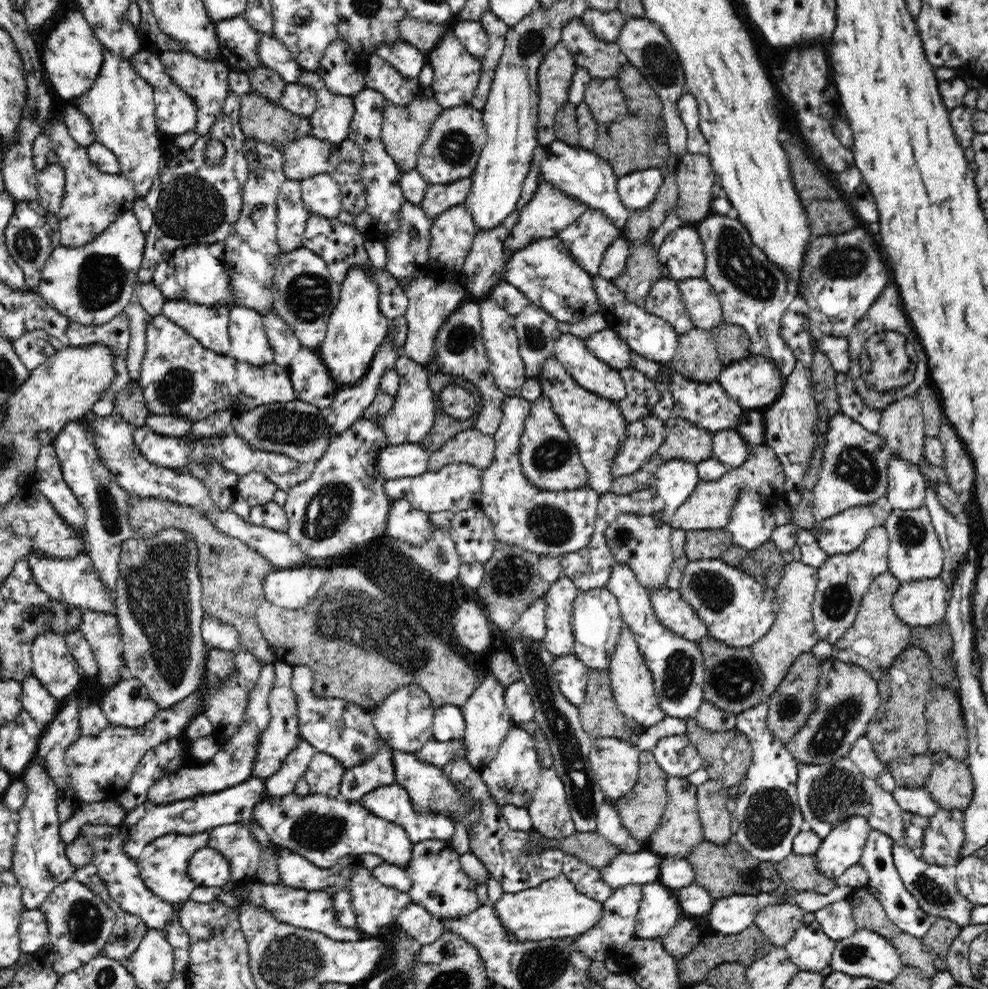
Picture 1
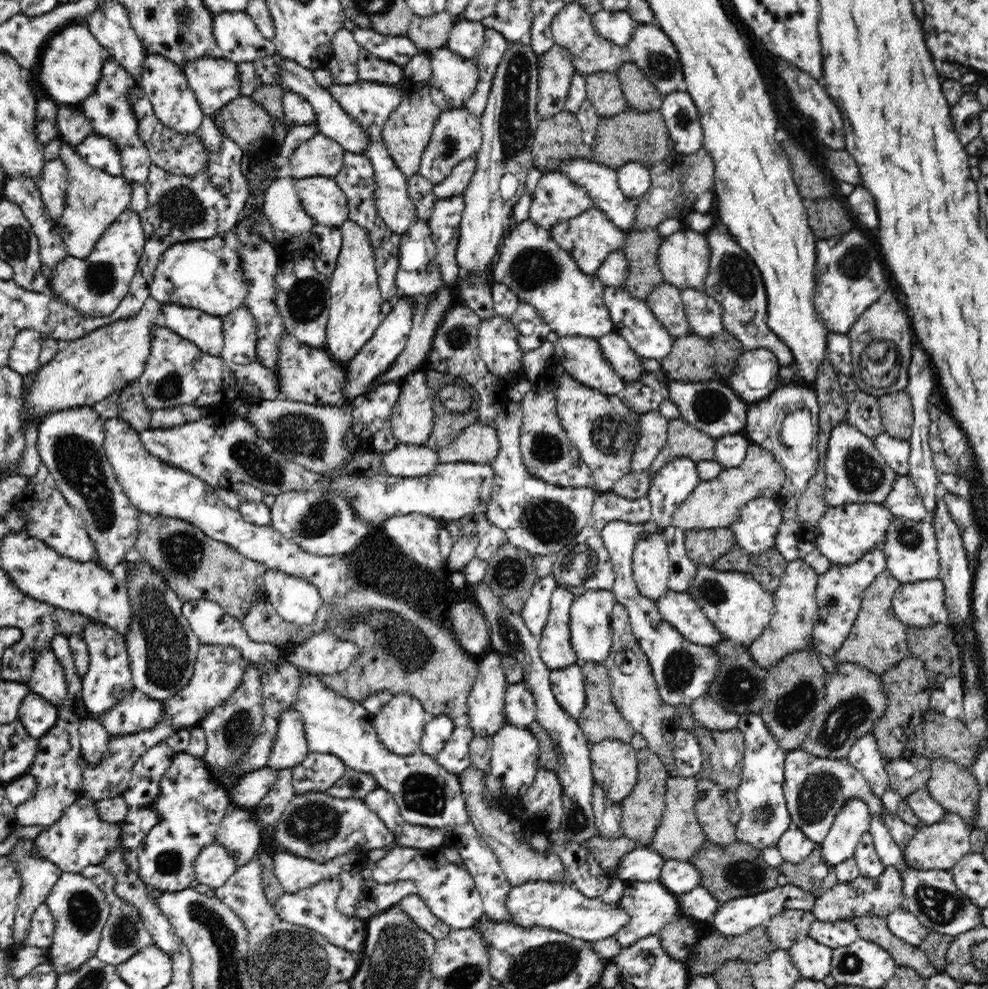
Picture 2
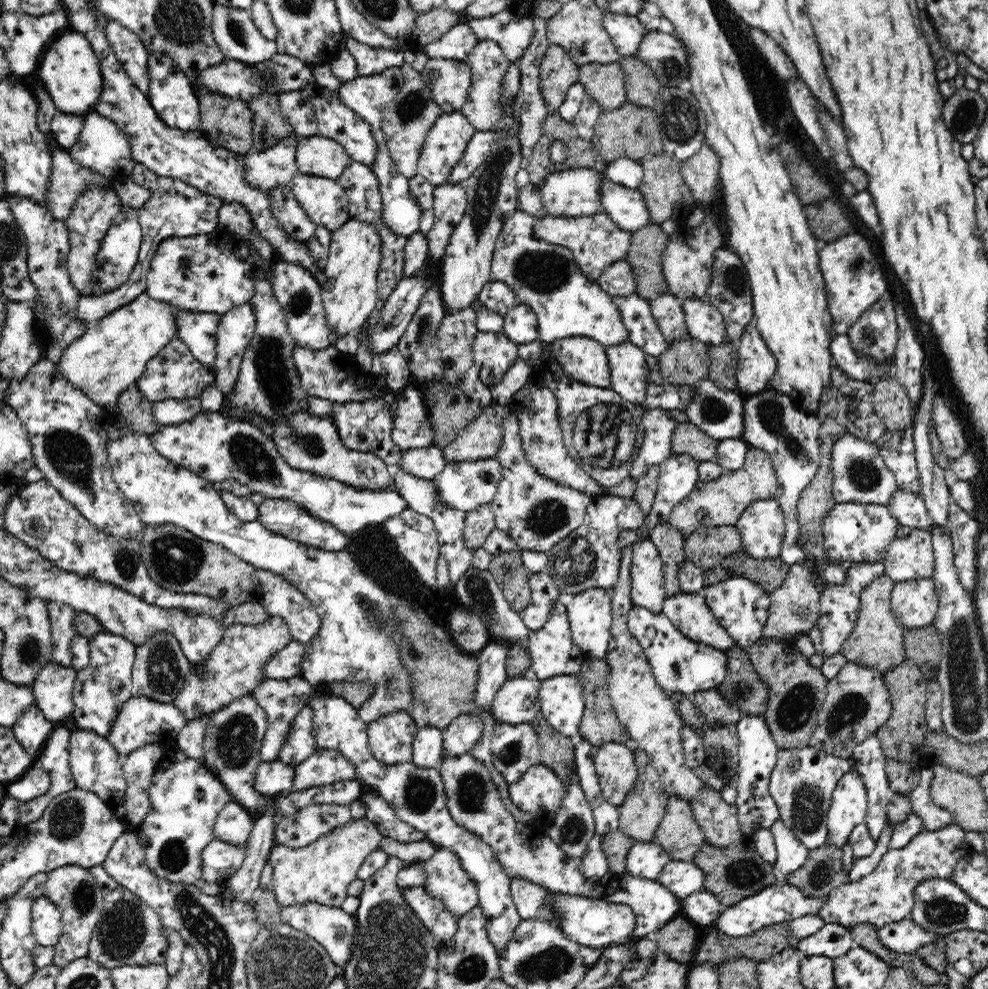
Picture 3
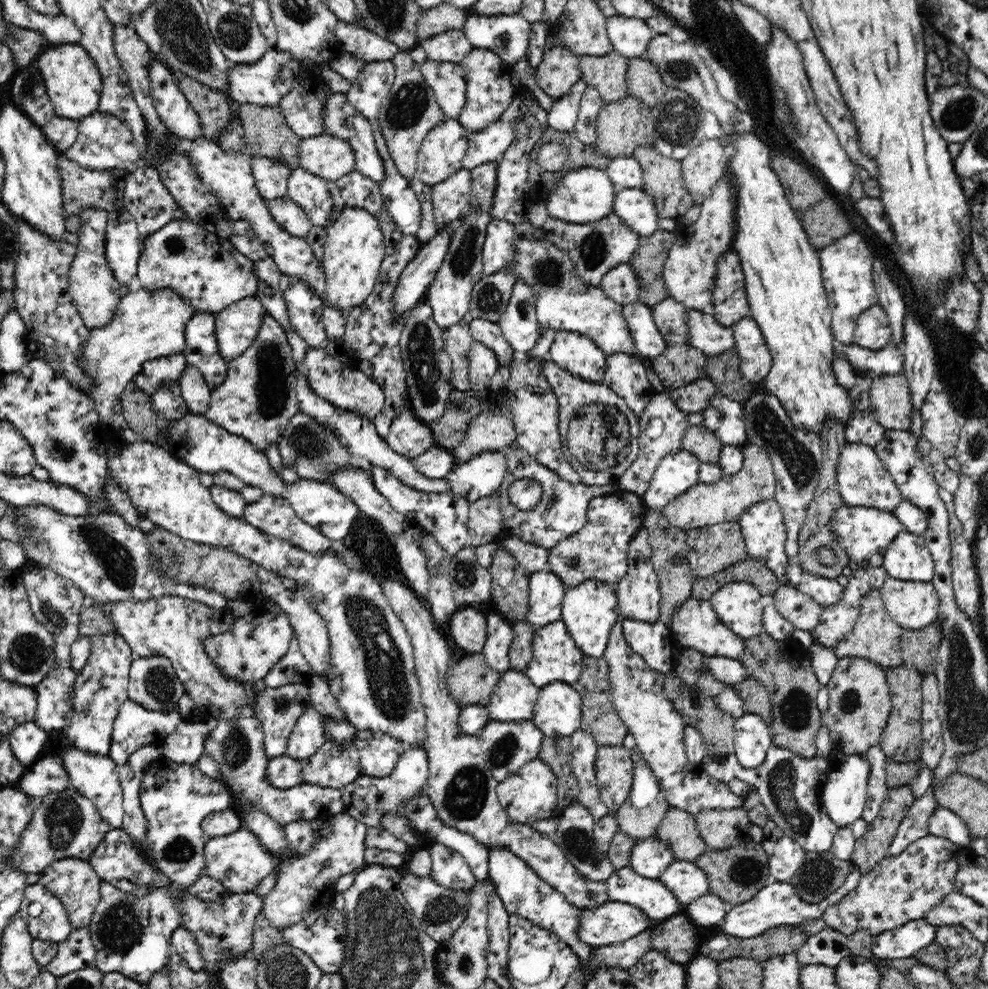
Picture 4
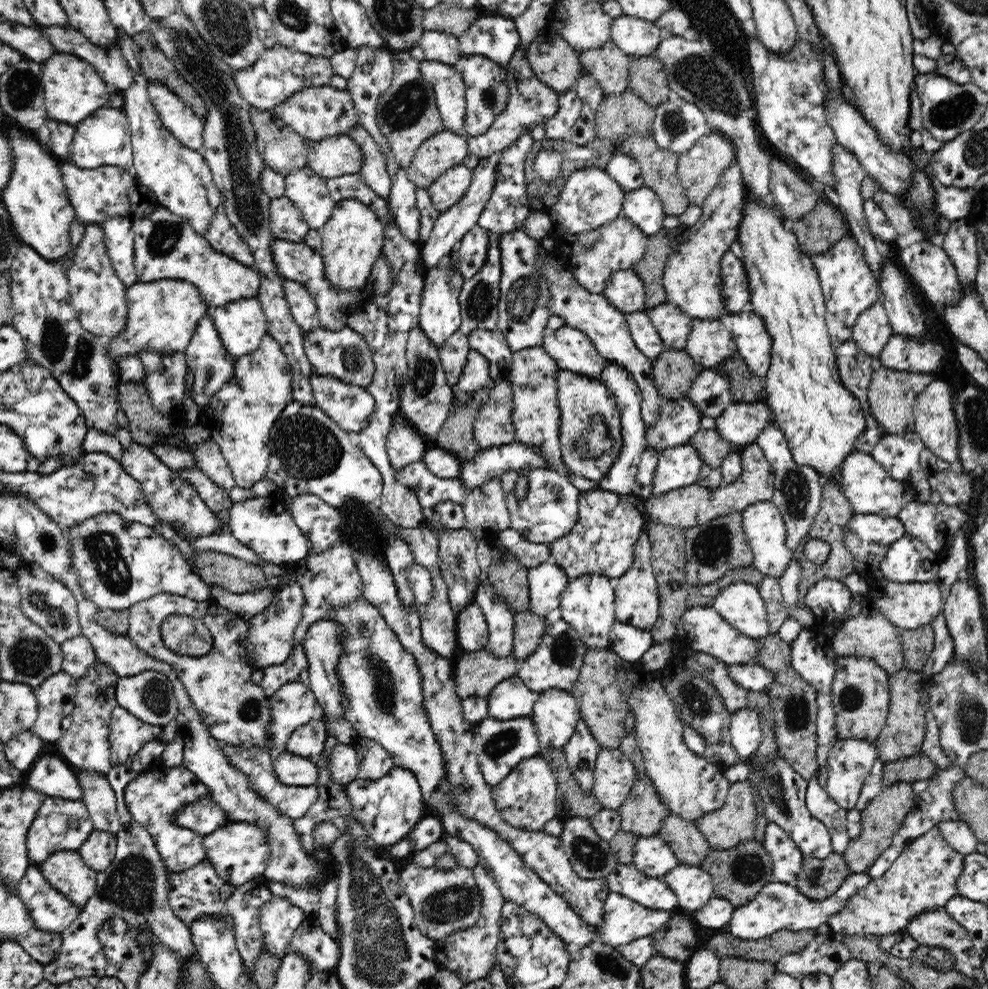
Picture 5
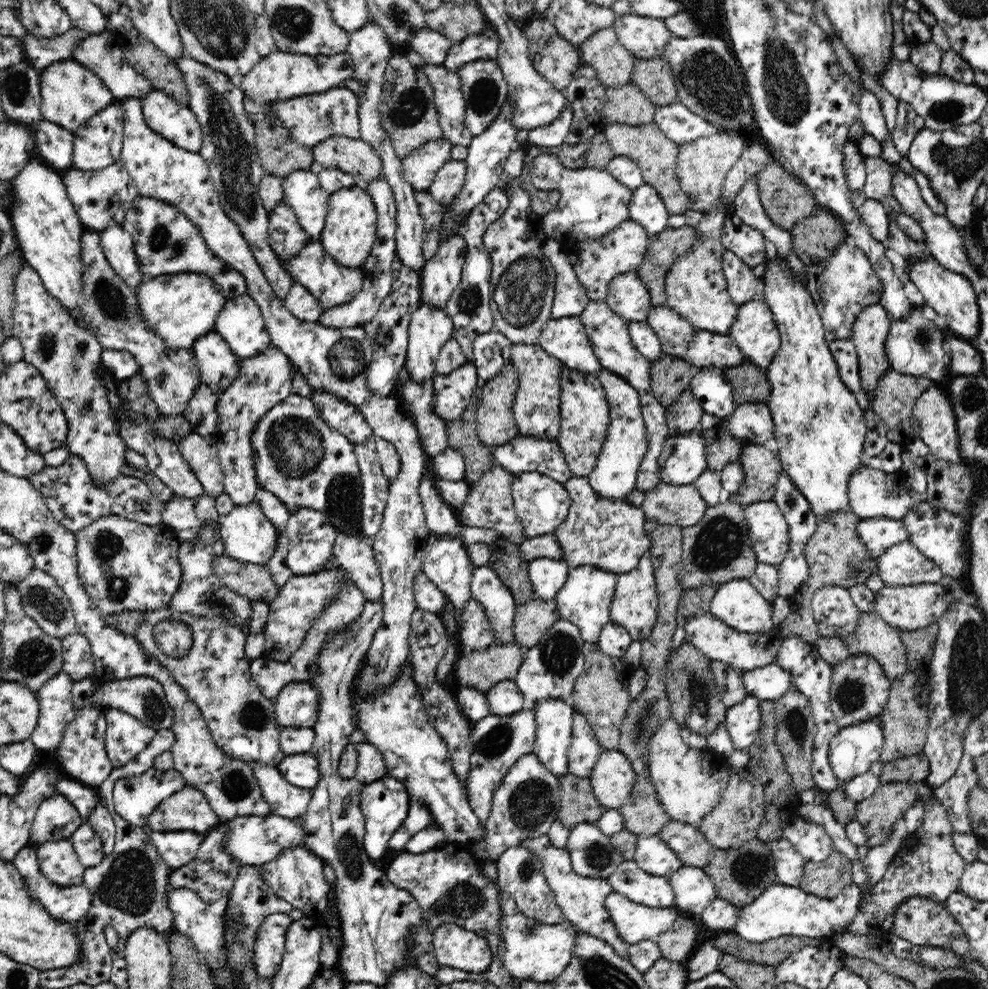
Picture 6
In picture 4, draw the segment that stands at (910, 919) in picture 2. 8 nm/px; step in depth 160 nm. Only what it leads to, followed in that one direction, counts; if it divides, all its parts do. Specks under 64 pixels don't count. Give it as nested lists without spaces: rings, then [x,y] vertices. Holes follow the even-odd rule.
[[[924,919],[911,920],[898,928],[873,936],[872,952],[879,959],[910,958],[934,942],[934,926]]]

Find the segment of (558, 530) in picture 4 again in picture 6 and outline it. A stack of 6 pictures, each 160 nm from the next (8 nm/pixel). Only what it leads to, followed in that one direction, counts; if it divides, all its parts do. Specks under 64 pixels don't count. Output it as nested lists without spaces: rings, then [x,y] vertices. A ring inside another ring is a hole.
[[[518,473],[513,476],[512,495],[516,515],[524,526],[524,535],[535,538],[555,533],[556,528],[562,525],[570,509],[570,495],[562,483],[540,473]]]

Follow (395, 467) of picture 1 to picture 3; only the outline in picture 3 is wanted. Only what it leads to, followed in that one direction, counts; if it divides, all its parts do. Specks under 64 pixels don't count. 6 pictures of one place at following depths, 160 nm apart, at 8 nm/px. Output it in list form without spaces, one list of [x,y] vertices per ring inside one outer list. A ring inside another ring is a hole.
[[[432,444],[426,448],[403,451],[399,466],[412,476],[433,480],[447,464],[443,449]]]

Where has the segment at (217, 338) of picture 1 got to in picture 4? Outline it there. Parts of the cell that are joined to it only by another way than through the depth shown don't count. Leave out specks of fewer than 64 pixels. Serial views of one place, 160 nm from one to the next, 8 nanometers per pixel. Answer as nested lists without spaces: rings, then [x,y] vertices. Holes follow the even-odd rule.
[[[196,312],[185,328],[184,358],[204,377],[213,391],[227,377],[227,360],[220,354],[215,333],[215,315]]]

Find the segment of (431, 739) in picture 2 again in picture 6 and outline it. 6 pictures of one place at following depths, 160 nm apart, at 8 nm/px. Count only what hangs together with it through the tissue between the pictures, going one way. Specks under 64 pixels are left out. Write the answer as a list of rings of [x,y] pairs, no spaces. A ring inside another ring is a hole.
[[[388,776],[363,786],[359,806],[365,820],[362,847],[364,847],[370,862],[376,863],[384,855],[384,850],[389,846],[390,837],[396,832],[396,828],[404,822],[406,812],[408,812],[409,795],[407,789],[402,785],[402,781]]]

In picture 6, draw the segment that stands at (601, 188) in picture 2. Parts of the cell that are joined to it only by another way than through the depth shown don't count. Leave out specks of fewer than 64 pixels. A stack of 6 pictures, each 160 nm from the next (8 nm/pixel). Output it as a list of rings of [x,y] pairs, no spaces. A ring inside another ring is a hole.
[[[642,184],[633,190],[629,206],[630,219],[639,222],[647,234],[657,235],[670,227],[669,216],[657,190],[649,184]]]

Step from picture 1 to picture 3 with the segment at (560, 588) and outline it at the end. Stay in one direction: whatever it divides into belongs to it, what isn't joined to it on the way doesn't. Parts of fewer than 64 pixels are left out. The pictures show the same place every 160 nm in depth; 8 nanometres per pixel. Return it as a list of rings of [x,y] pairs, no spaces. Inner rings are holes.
[[[559,601],[553,604],[548,622],[536,632],[529,632],[527,650],[530,655],[529,674],[540,682],[558,675],[577,675],[581,672],[582,662],[587,657],[580,651],[571,638],[572,632],[568,622],[566,607]]]

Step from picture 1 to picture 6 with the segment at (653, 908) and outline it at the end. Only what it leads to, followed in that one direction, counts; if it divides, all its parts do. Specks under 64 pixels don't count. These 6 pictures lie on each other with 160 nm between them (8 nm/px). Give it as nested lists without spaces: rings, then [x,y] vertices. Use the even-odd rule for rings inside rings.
[[[635,860],[622,861],[609,876],[613,890],[631,901],[652,908],[675,905],[675,894],[669,877],[648,874]]]

